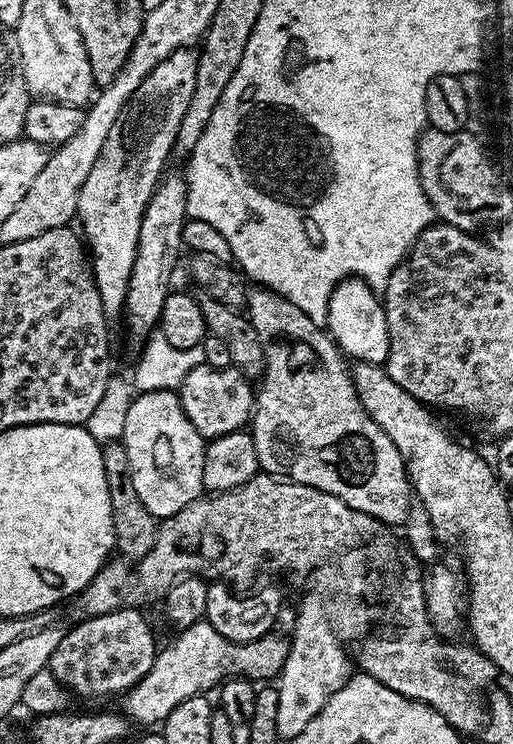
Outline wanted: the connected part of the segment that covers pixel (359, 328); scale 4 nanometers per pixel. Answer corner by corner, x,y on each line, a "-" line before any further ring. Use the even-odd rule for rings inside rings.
349,278
340,281
332,289
328,303
326,331
335,340
337,348
345,357
361,364
387,365
390,338
384,306
381,297
373,292
365,280

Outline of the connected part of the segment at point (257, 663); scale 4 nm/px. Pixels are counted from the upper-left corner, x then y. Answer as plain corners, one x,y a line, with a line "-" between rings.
205,619
194,622
189,628
179,629
175,635
176,637
165,648
163,645
157,651
154,664
150,668
150,672
146,674
146,677
140,679
134,687
128,692
123,693
121,697
121,711
133,723
148,724
144,726
159,725
163,723
163,720
169,716
170,712
179,703
184,702
190,697
209,693
210,689
213,691
225,680
232,679
233,676
242,676
253,682
275,681
280,671
283,670
283,664
286,662
286,654
288,653
288,645
290,643
287,635
276,636
277,634
269,634
245,644
236,644
232,640
222,638
222,634
218,634
218,630
214,630
214,626
210,626

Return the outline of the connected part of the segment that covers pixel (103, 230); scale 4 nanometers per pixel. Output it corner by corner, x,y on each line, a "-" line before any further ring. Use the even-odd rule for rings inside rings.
192,46
176,48
150,70
148,77
138,86
138,90
128,100
128,105
121,110
120,117
114,122
110,138
106,138
106,146
102,146
98,162
90,166
90,174
86,174
86,182
82,182
82,190
78,194
76,216
78,224
80,220
84,227
82,236
90,249
92,273
96,279
98,294
102,298
104,314
109,318
119,317
124,310
130,270
134,266
134,254
138,246
138,230
142,226
142,214
152,191
160,183
168,155
173,155
178,126
182,126
182,114
186,114
186,106
190,106
190,98
194,94
194,77
198,74
196,53
197,49

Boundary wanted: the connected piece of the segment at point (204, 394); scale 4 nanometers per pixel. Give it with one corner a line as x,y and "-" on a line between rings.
206,363
194,366
194,370
190,370
190,374
186,374
186,378
180,383
178,395
186,418
190,418
194,430
198,430
205,441
241,431
252,419
254,384
235,366
215,368

